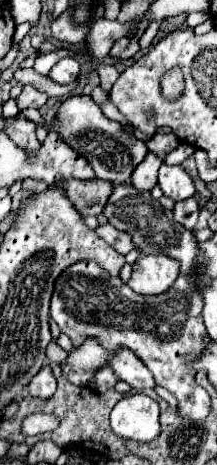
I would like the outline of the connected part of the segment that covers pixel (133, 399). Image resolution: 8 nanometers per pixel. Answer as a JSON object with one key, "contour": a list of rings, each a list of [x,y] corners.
{"contour":[[[143,393],[125,395],[111,411],[111,429],[127,439],[153,441],[159,435],[157,401]]]}

